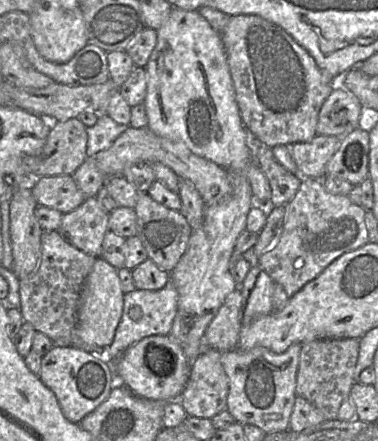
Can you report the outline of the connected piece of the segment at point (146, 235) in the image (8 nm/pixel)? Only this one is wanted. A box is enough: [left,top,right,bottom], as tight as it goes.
[134,193,192,273]

